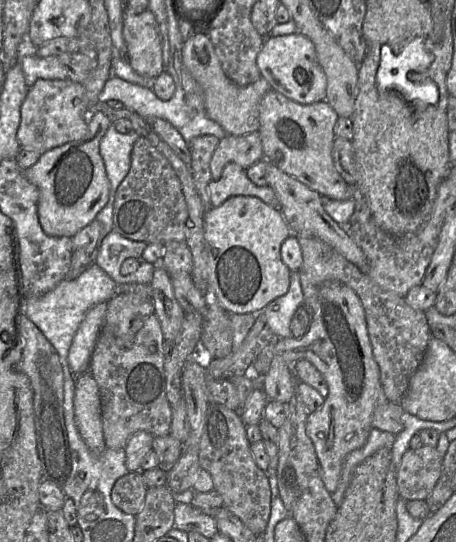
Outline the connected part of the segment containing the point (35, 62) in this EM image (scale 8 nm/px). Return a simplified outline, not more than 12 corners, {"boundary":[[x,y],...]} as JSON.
{"boundary":[[24,50],[19,63],[28,88],[38,79],[68,79],[57,56]]}

